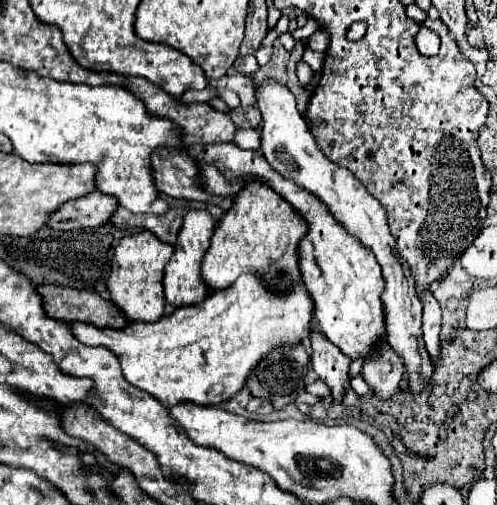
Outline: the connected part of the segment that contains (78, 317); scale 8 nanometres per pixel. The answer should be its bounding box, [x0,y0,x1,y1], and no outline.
[36,273,314,405]

